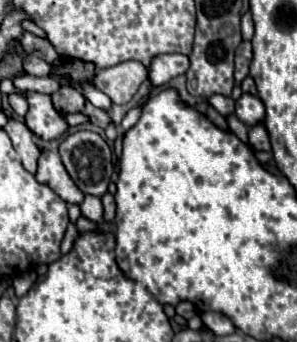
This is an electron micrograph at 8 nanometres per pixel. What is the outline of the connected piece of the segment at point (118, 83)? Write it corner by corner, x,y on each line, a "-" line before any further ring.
125,61
107,69
97,69
93,77
93,87
101,89
111,97
113,103
129,103
131,97
137,93
139,85
147,79
147,69
143,63

